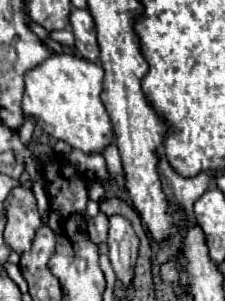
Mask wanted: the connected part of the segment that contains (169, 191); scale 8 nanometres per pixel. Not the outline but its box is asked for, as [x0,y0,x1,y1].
[159,150,209,222]

